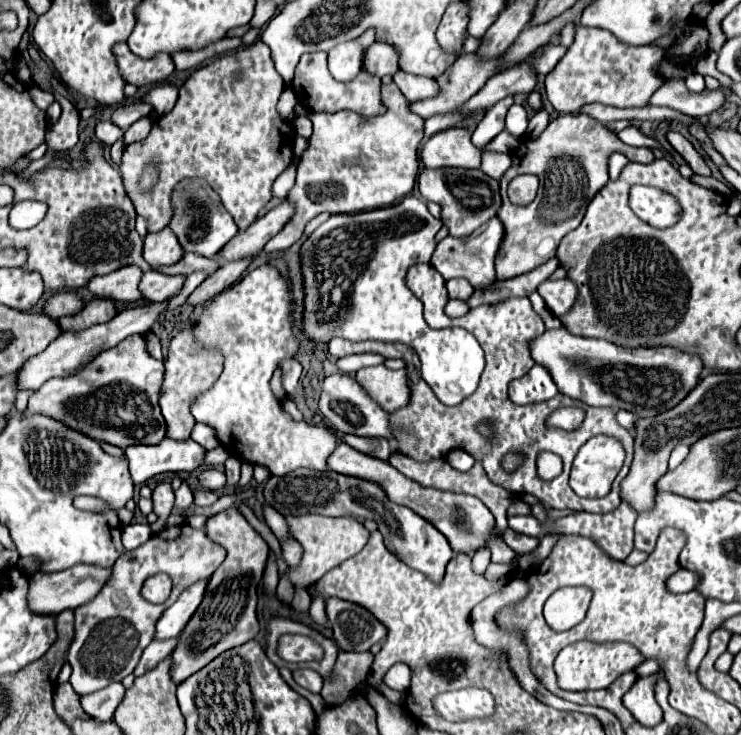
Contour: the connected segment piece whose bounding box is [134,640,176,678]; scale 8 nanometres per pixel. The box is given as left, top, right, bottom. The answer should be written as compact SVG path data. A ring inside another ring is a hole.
M154 640L144 652L142 652L142 658L134 670L134 676L142 676L146 672L150 672L152 668L156 668L156 664L160 664L168 652L172 652L172 644L176 644L176 640Z

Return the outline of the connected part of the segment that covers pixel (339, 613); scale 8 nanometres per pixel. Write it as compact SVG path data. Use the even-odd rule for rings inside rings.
M332 598L332 600L326 602L326 614L328 614L328 620L330 620L332 630L334 630L334 640L336 640L338 648L344 650L344 652L352 652L352 650L364 652L364 650L370 650L372 644L386 638L386 626L360 604L346 602L346 600L340 600L340 598Z

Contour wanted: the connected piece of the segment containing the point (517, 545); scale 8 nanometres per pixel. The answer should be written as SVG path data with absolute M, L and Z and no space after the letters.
M510 528L504 530L500 538L502 538L516 554L528 554L528 552L532 552L532 550L538 546L538 542L540 542L538 538L514 532L510 530Z

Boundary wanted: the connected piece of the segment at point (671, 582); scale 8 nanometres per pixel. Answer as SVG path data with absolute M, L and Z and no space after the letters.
M684 568L674 572L668 580L666 580L666 588L670 592L690 592L696 586L696 576L692 576L692 572L686 572Z

